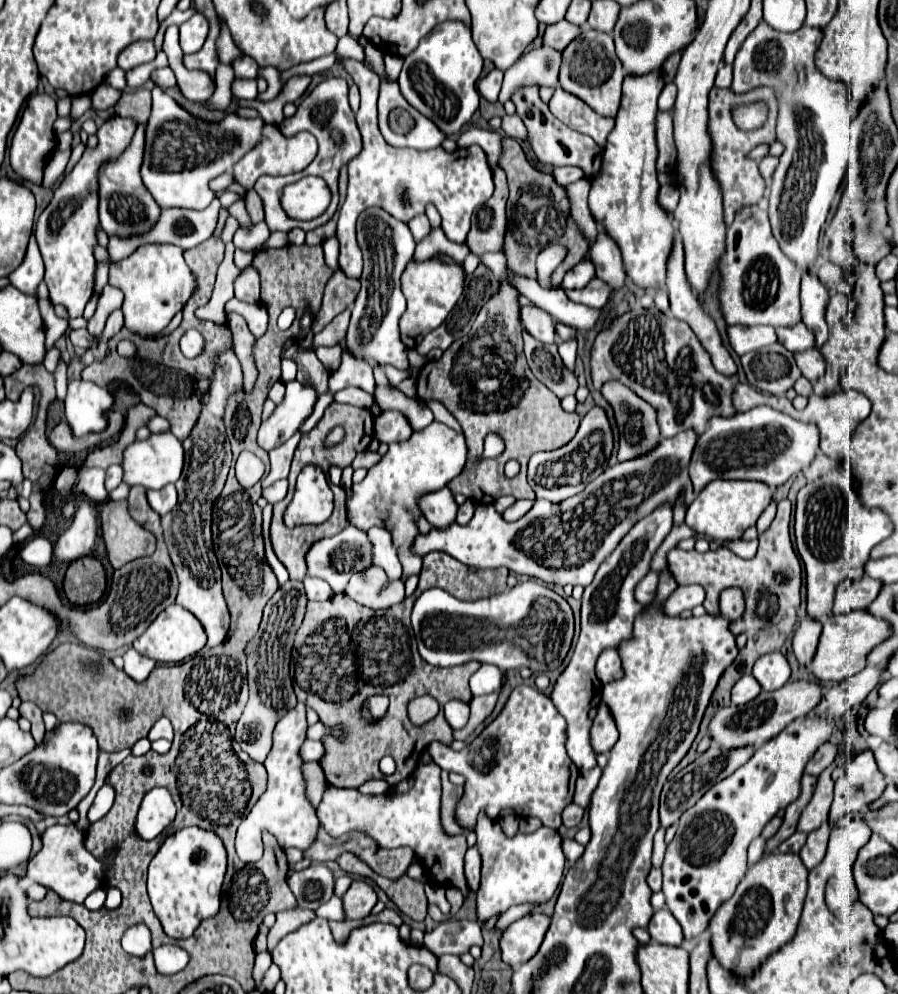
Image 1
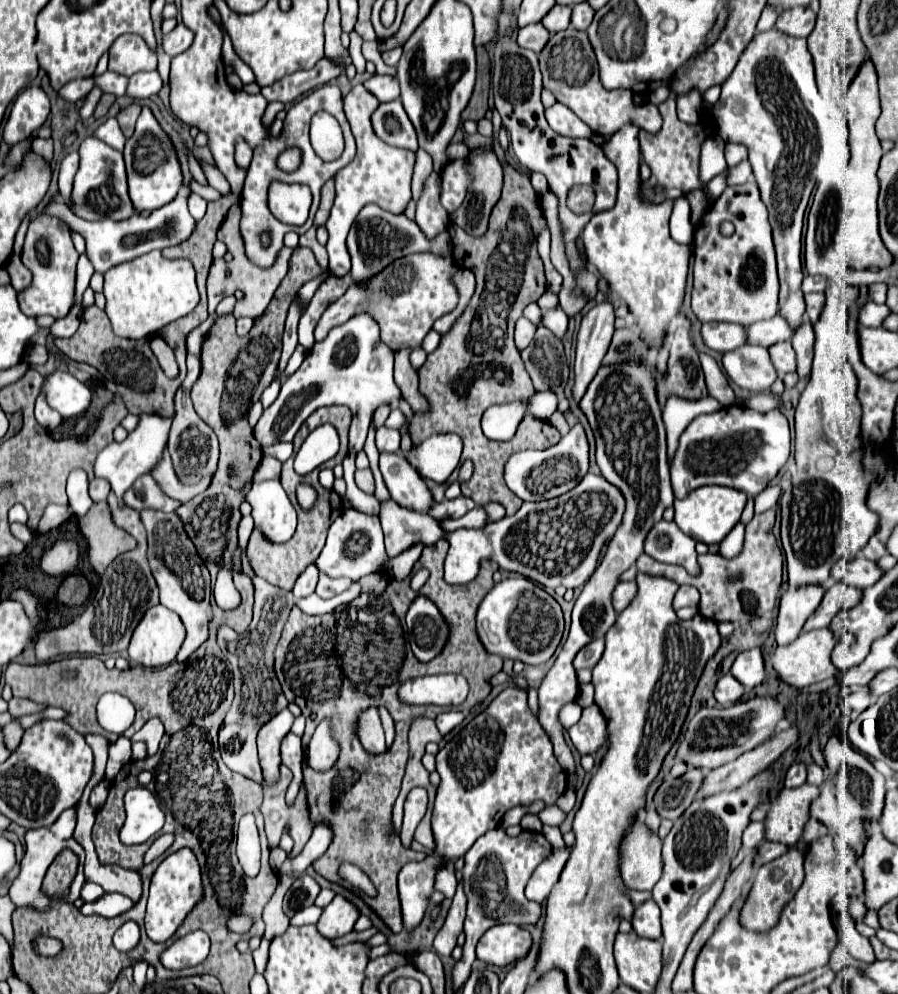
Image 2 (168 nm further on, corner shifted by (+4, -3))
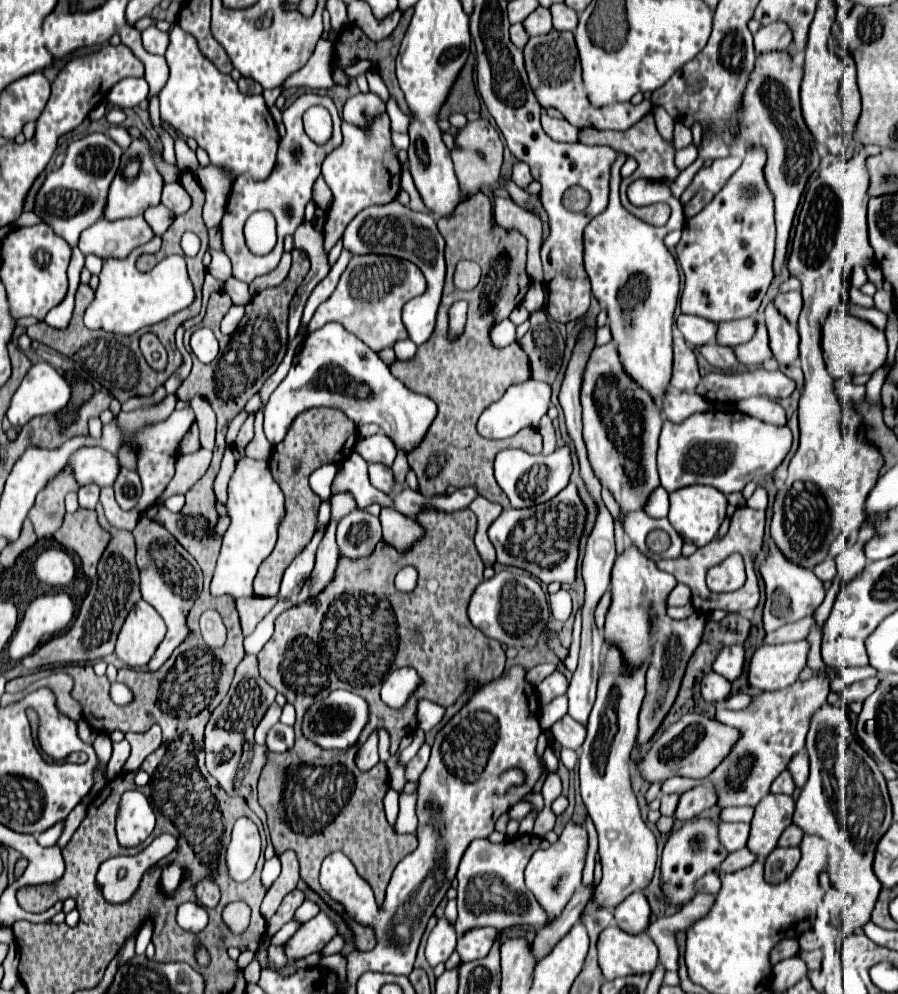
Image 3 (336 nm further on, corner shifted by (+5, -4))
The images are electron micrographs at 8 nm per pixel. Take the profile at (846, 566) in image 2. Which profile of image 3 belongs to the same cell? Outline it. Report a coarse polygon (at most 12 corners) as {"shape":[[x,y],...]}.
{"shape":[[829,556],[815,570],[823,582],[837,576],[835,558]]}

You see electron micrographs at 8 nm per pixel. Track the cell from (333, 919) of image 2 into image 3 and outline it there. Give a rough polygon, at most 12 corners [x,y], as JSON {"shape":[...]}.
{"shape":[[325,912],[305,922],[287,942],[289,958],[323,950],[335,934]]}

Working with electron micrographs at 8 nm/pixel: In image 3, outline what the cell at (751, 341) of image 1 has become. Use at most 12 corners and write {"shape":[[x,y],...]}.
{"shape":[[681,314],[675,326],[697,348],[715,342],[717,324]]}

